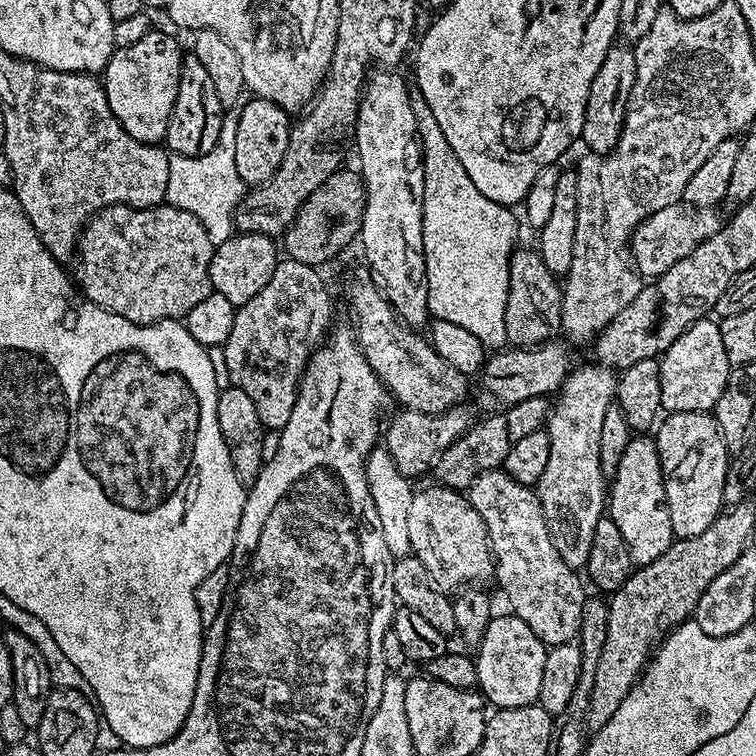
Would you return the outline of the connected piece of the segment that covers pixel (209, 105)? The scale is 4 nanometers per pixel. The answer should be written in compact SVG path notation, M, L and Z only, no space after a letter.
M195 54L185 55L180 61L178 98L174 102L174 110L170 114L170 122L163 139L167 151L177 156L210 154L224 125L225 111L222 102L218 102L214 82L210 79L209 72L203 68L202 62L198 62Z

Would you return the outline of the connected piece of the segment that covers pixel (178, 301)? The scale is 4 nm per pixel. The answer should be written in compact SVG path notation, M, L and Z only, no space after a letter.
M167 202L155 208L132 208L128 204L110 204L107 208L101 208L99 211L93 212L80 233L78 247L74 252L74 257L76 256L74 280L79 291L87 299L95 302L99 308L105 308L106 311L118 314L135 324L158 324L162 320L175 320L187 316L188 312L194 310L194 306L198 306L198 302L202 302L202 298L206 298L209 292L212 291L210 262L212 261L213 247L212 239L206 234L202 222L198 222L198 218L194 218L194 214L190 214L181 208L174 208Z

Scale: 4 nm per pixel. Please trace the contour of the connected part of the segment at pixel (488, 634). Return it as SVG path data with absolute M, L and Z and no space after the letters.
M507 614L508 616L493 615L484 632L481 634L478 647L474 652L476 661L476 683L485 701L489 705L494 704L497 709L522 707L527 704L537 703L542 690L542 666L546 662L546 645L540 641L538 634L530 630L528 623L520 616Z

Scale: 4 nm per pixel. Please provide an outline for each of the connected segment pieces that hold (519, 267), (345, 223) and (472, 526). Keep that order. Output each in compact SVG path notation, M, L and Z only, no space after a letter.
M517 247L508 259L507 343L517 344L518 347L528 350L545 341L551 341L557 335L555 332L561 331L560 320L553 318L561 293L562 288L557 277L553 276L546 262L542 262L539 251L535 247Z
M341 170L330 174L298 210L292 224L282 233L282 248L287 259L303 264L321 266L332 260L348 243L360 234L360 223L364 217L364 178L359 171Z
M435 486L413 495L410 502L409 529L411 555L417 556L430 570L430 578L445 590L457 589L479 576L493 571L494 561L488 543L488 531L479 514L472 509L467 495L455 488Z

